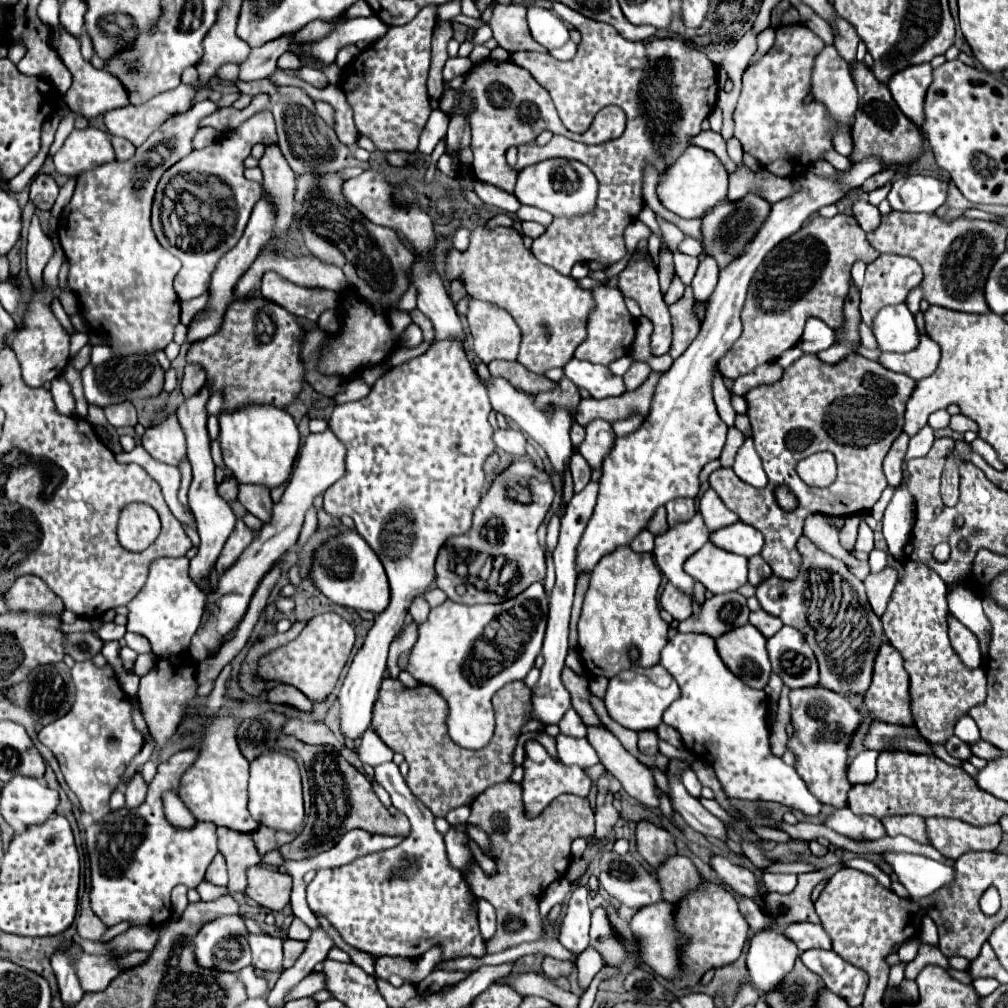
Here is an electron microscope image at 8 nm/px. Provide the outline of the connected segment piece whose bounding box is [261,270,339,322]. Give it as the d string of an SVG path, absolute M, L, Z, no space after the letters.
M267 272L261 282L261 296L281 308L285 308L289 314L297 318L307 318L311 322L317 322L317 318L325 312L337 306L339 296L333 290L309 290L301 288L277 272Z

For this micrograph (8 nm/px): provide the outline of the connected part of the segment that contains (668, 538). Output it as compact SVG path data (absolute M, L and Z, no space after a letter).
M701 512L693 518L669 526L665 534L655 536L655 562L659 570L669 578L669 582L689 596L693 596L693 578L685 574L685 560L695 554L705 542L709 542L709 530L703 522Z

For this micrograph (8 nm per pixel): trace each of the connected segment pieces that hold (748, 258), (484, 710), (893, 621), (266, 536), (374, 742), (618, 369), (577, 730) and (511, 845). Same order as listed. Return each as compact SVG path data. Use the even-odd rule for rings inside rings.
M867 156L865 160L851 162L849 170L837 172L829 178L815 176L809 170L799 174L799 190L793 196L779 200L771 206L765 224L761 224L745 252L719 272L717 288L705 302L705 318L701 322L697 338L673 362L671 370L667 370L659 378L649 414L645 416L643 424L635 432L623 438L615 438L611 452L603 460L597 506L577 546L577 576L591 572L595 564L605 554L613 552L617 546L629 544L647 526L659 506L665 506L669 500L675 498L695 498L699 494L699 472L707 462L717 460L721 456L729 430L715 410L711 392L713 366L721 360L721 356L737 340L737 336L741 336L739 314L747 296L751 276L755 274L767 252L775 248L781 240L797 232L813 214L817 214L819 208L837 204L849 194L849 190L859 188L869 176L881 170L905 172L909 170L909 166L885 164L883 160L877 160L877 156Z
M531 584L521 596L507 600L505 604L453 604L445 600L441 606L433 608L429 618L419 626L419 638L409 654L407 672L421 684L431 686L437 694L441 694L449 706L447 712L447 730L455 744L463 748L483 748L489 744L495 730L495 716L491 696L501 690L505 684L523 680L523 676L533 668L537 654L541 652L543 634L547 620L547 594L543 584Z
M907 562L905 574L895 584L885 614L881 616L885 636L889 644L901 652L905 670L909 674L911 692L911 716L919 734L943 744L953 736L953 724L957 716L969 712L985 700L985 670L967 668L953 650L947 636L947 584L929 566L919 562Z
M325 430L321 434L309 434L305 444L299 450L293 474L287 482L287 488L285 488L281 500L277 504L273 504L271 520L267 524L263 524L259 534L245 548L245 552L235 560L235 564L219 574L217 588L211 592L211 596L207 600L209 618L201 626L201 630L197 630L197 634L193 636L189 652L187 652L193 660L203 662L205 658L217 654L219 648L223 646L223 640L227 638L227 634L237 630L261 578L297 544L305 512L313 506L313 498L317 494L323 494L331 484L335 484L343 476L343 472L345 472L345 446L337 440L337 436L333 436L333 432L329 432L329 430Z
M369 728L365 732L365 736L361 738L361 744L359 744L359 758L361 758L361 762L375 766L375 764L392 761L393 756L394 752L383 744L379 734L373 728Z
M627 354L627 356L623 356L623 358L619 358L617 362L613 360L611 364L609 364L609 370L613 372L613 374L617 374L617 376L623 376L627 370L629 370L629 366L631 366L631 362L633 362L633 356L631 354Z
M573 708L569 712L565 712L565 716L559 722L559 728L563 734L573 736L573 738L585 738L587 736L587 728L585 728L585 724L581 724L581 718L577 716L577 712L573 712Z
M511 782L495 784L481 792L471 804L471 816L465 826L477 826L487 832L491 840L491 850L487 856L497 864L495 876L489 876L473 860L465 876L477 899L489 901L497 911L497 936L487 942L489 954L521 942L539 940L545 932L537 910L541 894L551 882L565 876L571 864L571 842L579 836L591 836L595 832L589 800L573 794L561 794L537 818L529 820L523 816L519 786Z

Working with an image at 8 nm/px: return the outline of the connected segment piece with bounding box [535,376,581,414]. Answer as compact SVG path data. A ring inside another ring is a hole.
M563 376L553 390L539 392L535 396L535 400L537 400L537 404L569 404L569 408L573 408L573 414L575 414L575 408L579 404L581 396L577 392L577 386L567 376Z

